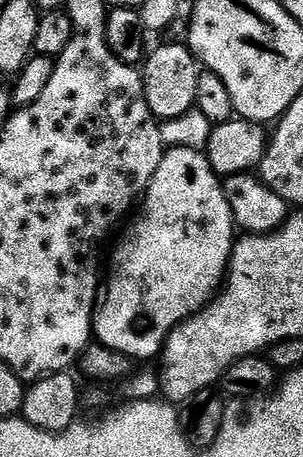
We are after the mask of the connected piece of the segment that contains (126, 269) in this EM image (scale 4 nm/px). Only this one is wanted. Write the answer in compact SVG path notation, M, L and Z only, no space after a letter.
M169 147L164 153L162 162L158 170L154 170L154 178L148 184L148 191L142 197L144 204L144 217L121 238L116 244L116 249L112 252L112 265L106 268L106 283L102 288L102 295L99 297L96 305L96 314L94 317L94 336L99 343L105 344L110 350L118 350L122 354L131 356L133 361L140 360L155 361L161 355L164 342L174 329L177 328L183 320L189 320L191 316L201 312L205 304L215 297L218 289L223 285L228 271L228 259L232 256L232 245L238 236L238 229L232 220L232 211L230 202L226 202L226 194L221 177L210 166L207 155L203 151L194 149Z

